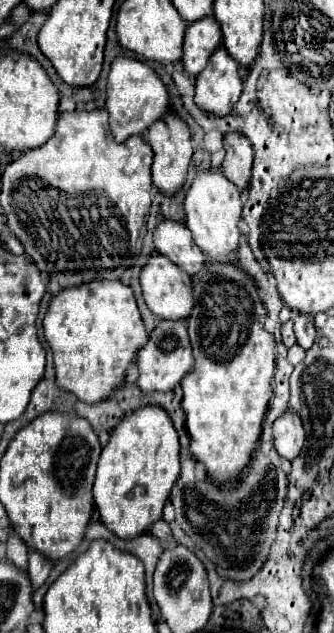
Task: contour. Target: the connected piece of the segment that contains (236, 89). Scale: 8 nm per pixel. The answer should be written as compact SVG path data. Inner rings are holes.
M219 45L205 69L197 75L195 103L213 115L227 115L241 95L239 63Z

